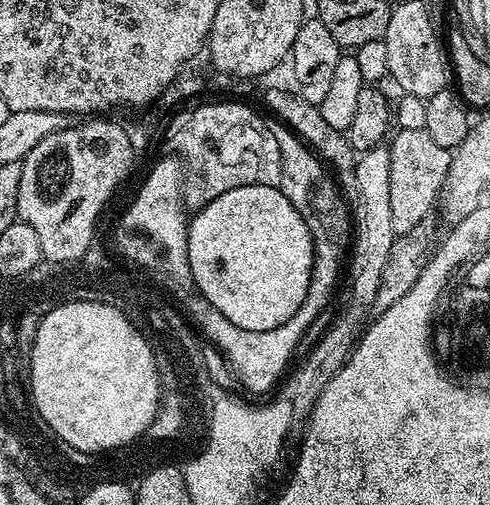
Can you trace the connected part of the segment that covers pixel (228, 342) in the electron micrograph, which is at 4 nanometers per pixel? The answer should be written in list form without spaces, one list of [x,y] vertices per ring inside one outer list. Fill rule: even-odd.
[[[193,298],[190,303],[196,308],[196,316],[191,321],[200,318],[199,329],[224,353],[225,360],[236,369],[236,374],[244,386],[272,386],[280,377],[283,379],[296,345],[303,340],[304,333],[311,328],[312,321],[316,318],[314,311],[301,308],[294,312],[294,316],[290,316],[290,320],[286,320],[286,324],[278,328],[266,332],[250,332],[230,324],[230,320],[226,320],[226,316],[222,316],[222,312],[214,309],[205,298]]]

